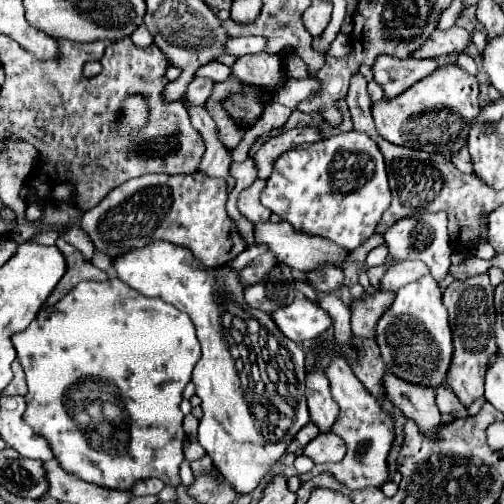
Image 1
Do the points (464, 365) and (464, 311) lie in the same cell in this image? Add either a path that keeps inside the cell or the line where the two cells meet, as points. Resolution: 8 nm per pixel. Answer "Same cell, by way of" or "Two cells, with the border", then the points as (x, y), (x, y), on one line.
Same cell, by way of (469, 361), (460, 355)

